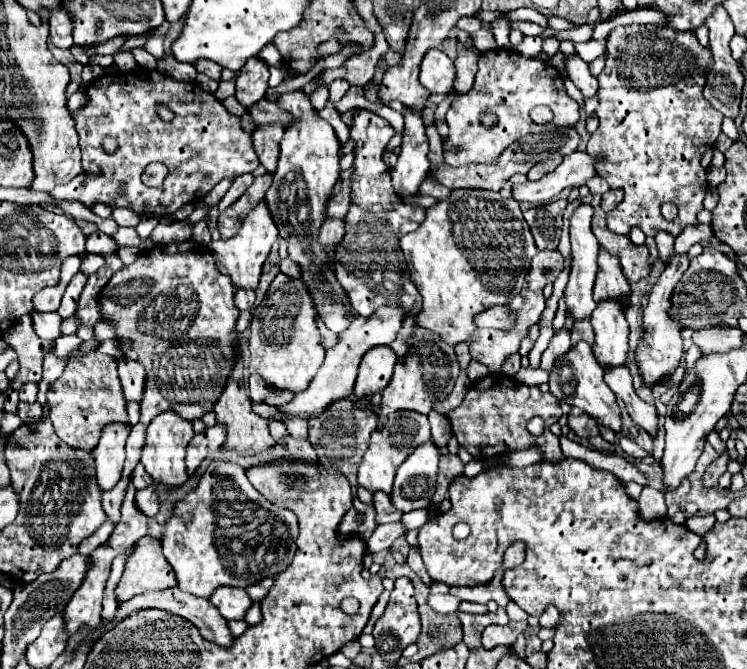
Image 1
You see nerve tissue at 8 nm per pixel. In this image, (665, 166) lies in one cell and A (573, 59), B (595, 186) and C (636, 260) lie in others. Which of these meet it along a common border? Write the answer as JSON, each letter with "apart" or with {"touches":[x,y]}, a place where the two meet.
{"A":{"touches":[597,84]},"B":{"touches":[604,180]},"C":{"touches":[613,230]}}

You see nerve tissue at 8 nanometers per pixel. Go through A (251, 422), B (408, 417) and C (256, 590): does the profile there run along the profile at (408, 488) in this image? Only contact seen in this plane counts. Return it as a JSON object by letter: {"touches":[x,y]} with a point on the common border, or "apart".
{"A":"apart","B":{"touches":[404,460]},"C":"apart"}

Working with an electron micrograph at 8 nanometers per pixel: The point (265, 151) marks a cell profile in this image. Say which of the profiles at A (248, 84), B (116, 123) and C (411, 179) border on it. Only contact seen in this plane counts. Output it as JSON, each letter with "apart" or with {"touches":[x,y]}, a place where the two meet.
{"A":"apart","B":{"touches":[254,148]},"C":"apart"}

